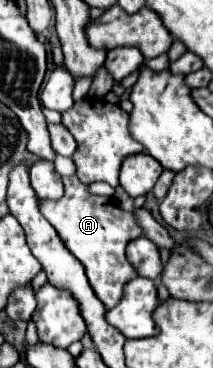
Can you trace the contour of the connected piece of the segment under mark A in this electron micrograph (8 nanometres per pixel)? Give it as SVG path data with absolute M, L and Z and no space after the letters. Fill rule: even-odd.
M75 175L63 177L63 185L65 193L61 199L39 199L41 213L55 227L65 247L83 263L99 301L105 309L113 309L121 299L123 285L137 277L137 271L133 271L133 265L125 257L125 247L131 239L141 237L143 229L139 227L137 217L131 211L123 211L113 197L89 195L87 187Z

